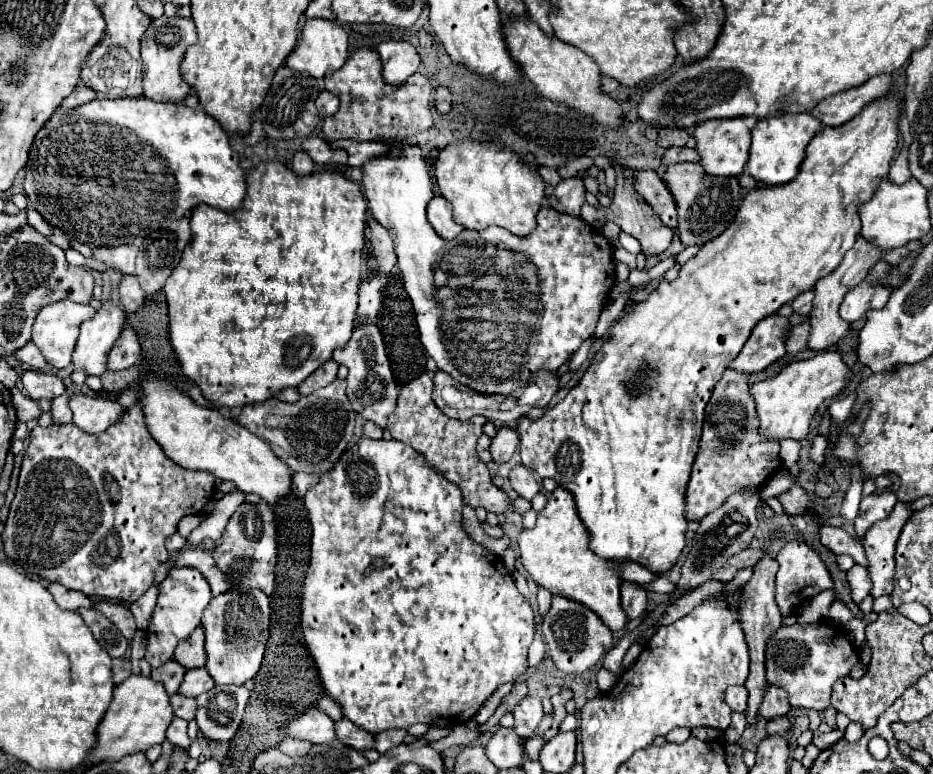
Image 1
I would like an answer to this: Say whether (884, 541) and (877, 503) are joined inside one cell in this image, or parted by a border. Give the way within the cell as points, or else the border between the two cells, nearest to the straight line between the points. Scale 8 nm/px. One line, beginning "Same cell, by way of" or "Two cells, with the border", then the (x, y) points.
Two cells, with the border (860, 540), (866, 535), (870, 526), (873, 526), (878, 520), (883, 520), (892, 513), (897, 502)

